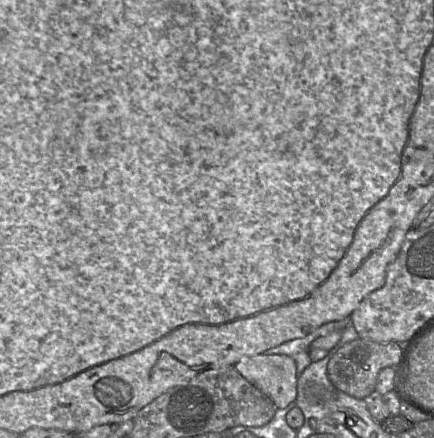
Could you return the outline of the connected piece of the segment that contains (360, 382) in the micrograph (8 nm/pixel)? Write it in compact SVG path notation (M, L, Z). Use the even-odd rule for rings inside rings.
M358 338L340 346L327 365L327 376L334 387L352 397L364 399L376 391L379 372L386 368L395 368L402 359L402 348L395 341L380 343Z

